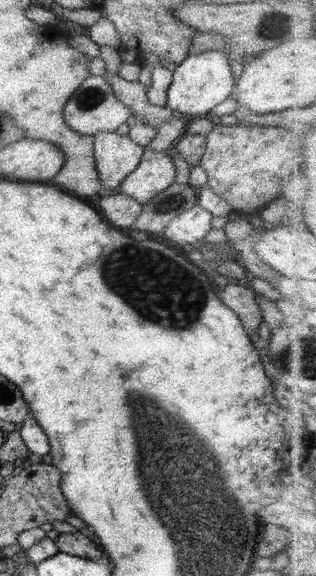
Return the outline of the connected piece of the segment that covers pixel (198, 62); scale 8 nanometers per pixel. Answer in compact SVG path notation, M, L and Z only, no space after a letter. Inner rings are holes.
M211 50L187 56L171 74L172 79L166 89L166 107L177 116L206 114L233 93L235 81L225 51Z

